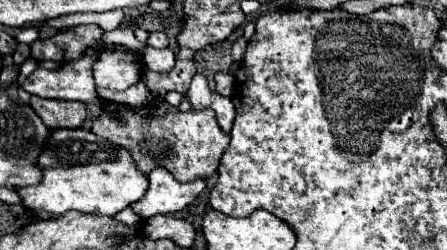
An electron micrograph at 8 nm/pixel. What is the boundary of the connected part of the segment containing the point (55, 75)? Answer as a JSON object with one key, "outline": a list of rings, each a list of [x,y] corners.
{"outline":[[[90,48],[78,60],[64,64],[60,70],[38,68],[24,80],[24,90],[40,98],[100,102],[92,78],[92,64],[96,56],[94,48]]]}

